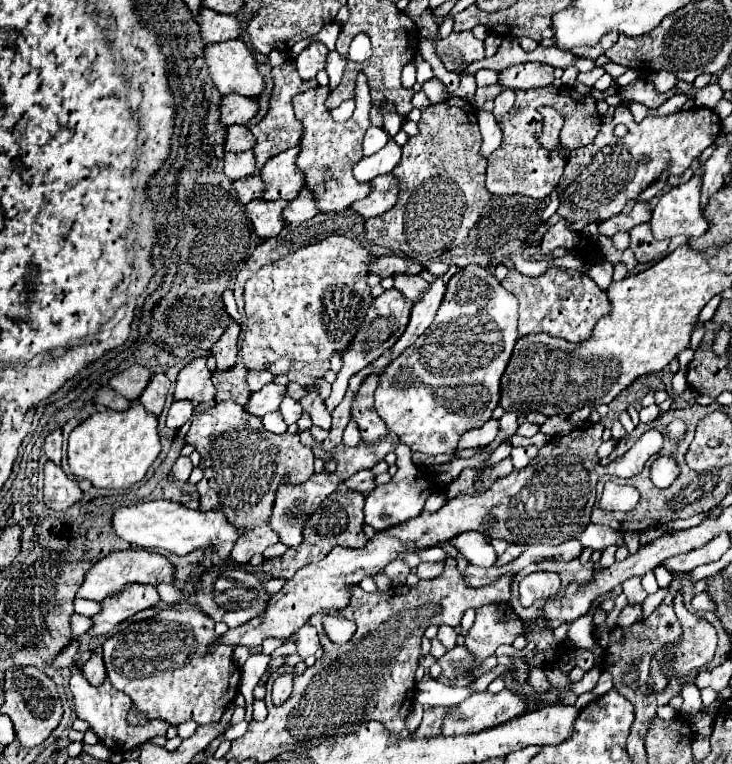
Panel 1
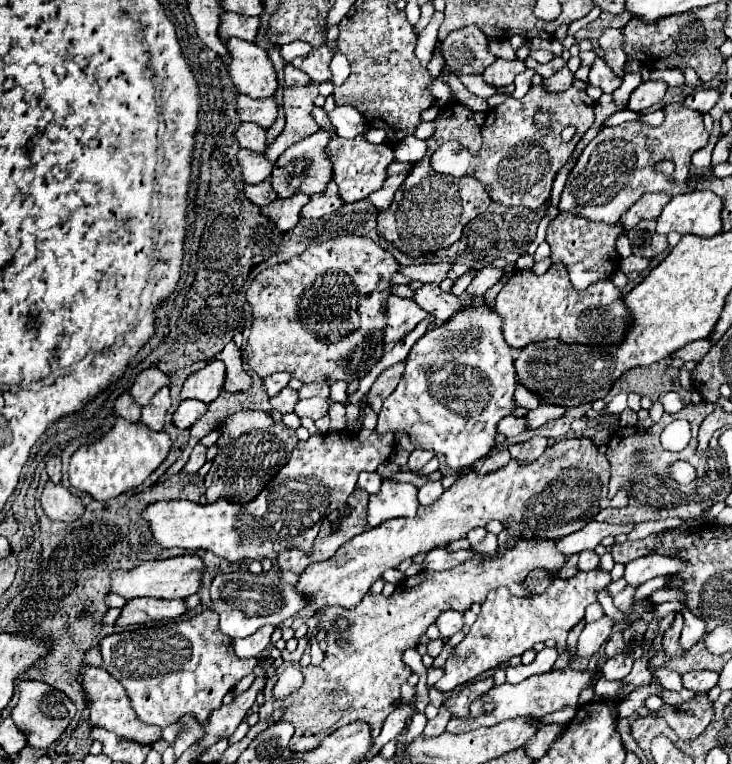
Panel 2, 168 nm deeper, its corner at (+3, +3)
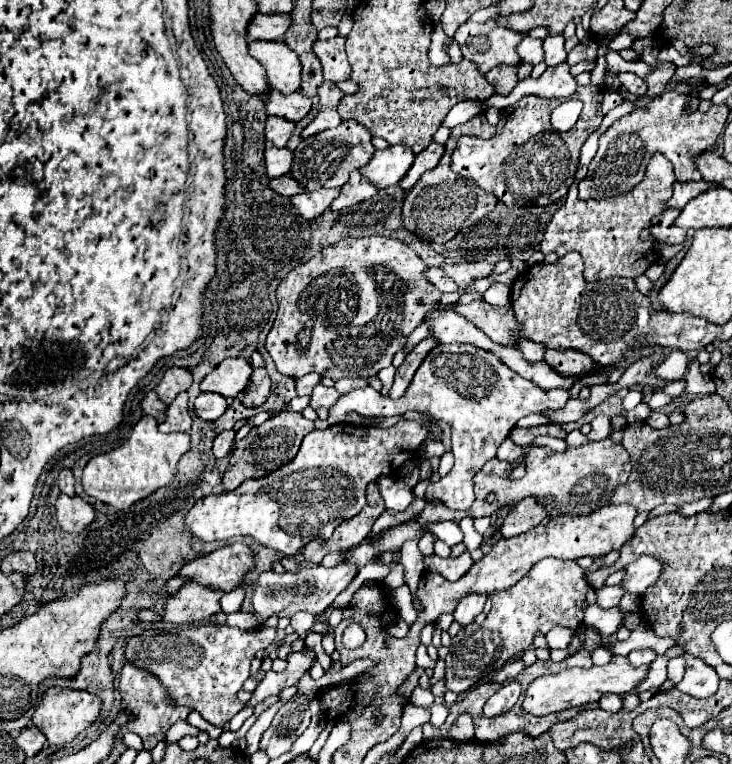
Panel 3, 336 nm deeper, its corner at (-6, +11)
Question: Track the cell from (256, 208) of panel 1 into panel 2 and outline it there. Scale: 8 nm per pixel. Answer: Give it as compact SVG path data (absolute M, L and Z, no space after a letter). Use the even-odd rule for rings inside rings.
M294 194L292 198L286 198L286 200L278 198L272 204L264 206L262 214L268 216L278 228L282 228L282 232L288 232L298 224L300 210L304 208L304 204L308 204L308 200L310 196L306 194Z

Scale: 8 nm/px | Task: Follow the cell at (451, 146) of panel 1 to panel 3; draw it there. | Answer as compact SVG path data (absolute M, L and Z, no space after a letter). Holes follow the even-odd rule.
M483 112L477 114L477 116L473 116L469 122L455 126L451 130L451 136L449 136L447 144L445 144L445 154L439 160L439 164L433 170L425 172L421 176L421 180L409 192L405 192L405 202L403 202L403 212L401 212L403 226L409 232L413 232L415 236L423 238L423 240L427 240L427 236L439 234L439 238L435 238L435 240L445 238L445 244L447 244L449 240L453 240L453 236L457 236L457 226L459 224L465 222L467 228L473 226L473 222L477 222L479 218L483 218L497 204L497 196L495 194L485 192L473 180L467 180L467 178L451 172L451 168L449 168L449 164L451 164L451 152L453 152L453 148L455 148L455 144L459 140L459 136L463 136L463 134L477 136L477 138L489 138L491 134L495 134L495 126L491 126L487 122L487 118L485 118Z

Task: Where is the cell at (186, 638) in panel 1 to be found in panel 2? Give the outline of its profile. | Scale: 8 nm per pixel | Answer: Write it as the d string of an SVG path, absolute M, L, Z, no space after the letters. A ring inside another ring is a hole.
M204 610L202 614L186 622L166 622L152 628L136 628L132 632L118 632L118 634L106 636L100 642L100 646L102 646L102 658L104 658L102 666L106 666L106 670L118 682L122 682L138 718L146 724L156 724L160 728L174 724L178 718L186 714L194 714L200 726L206 724L206 720L210 718L210 712L222 706L224 694L228 694L236 686L236 682L240 682L246 674L250 674L258 664L256 658L242 660L234 654L232 638L220 632L218 614L214 610Z

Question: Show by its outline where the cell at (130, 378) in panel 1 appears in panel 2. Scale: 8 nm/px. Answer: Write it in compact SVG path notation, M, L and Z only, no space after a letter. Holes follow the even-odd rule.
M148 368L148 370L144 370L142 374L138 374L134 386L130 388L130 396L132 396L134 400L138 400L140 406L146 406L146 404L152 400L152 396L154 396L160 388L164 388L164 386L168 386L168 384L170 384L170 376L166 376L166 374L160 372L158 368Z

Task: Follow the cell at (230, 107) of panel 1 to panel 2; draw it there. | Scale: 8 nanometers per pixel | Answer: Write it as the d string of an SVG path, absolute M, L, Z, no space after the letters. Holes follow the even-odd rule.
M246 94L238 96L238 114L242 122L254 122L258 126L270 128L278 116L278 104L274 98L254 100Z

